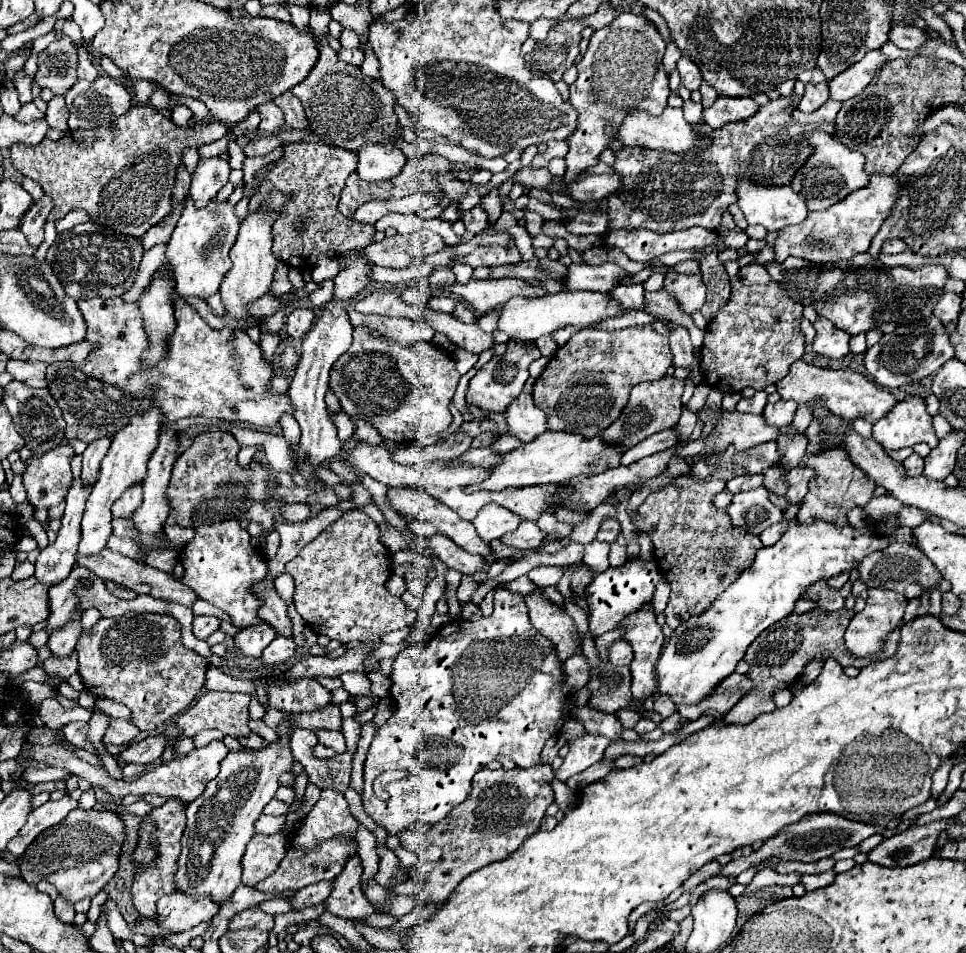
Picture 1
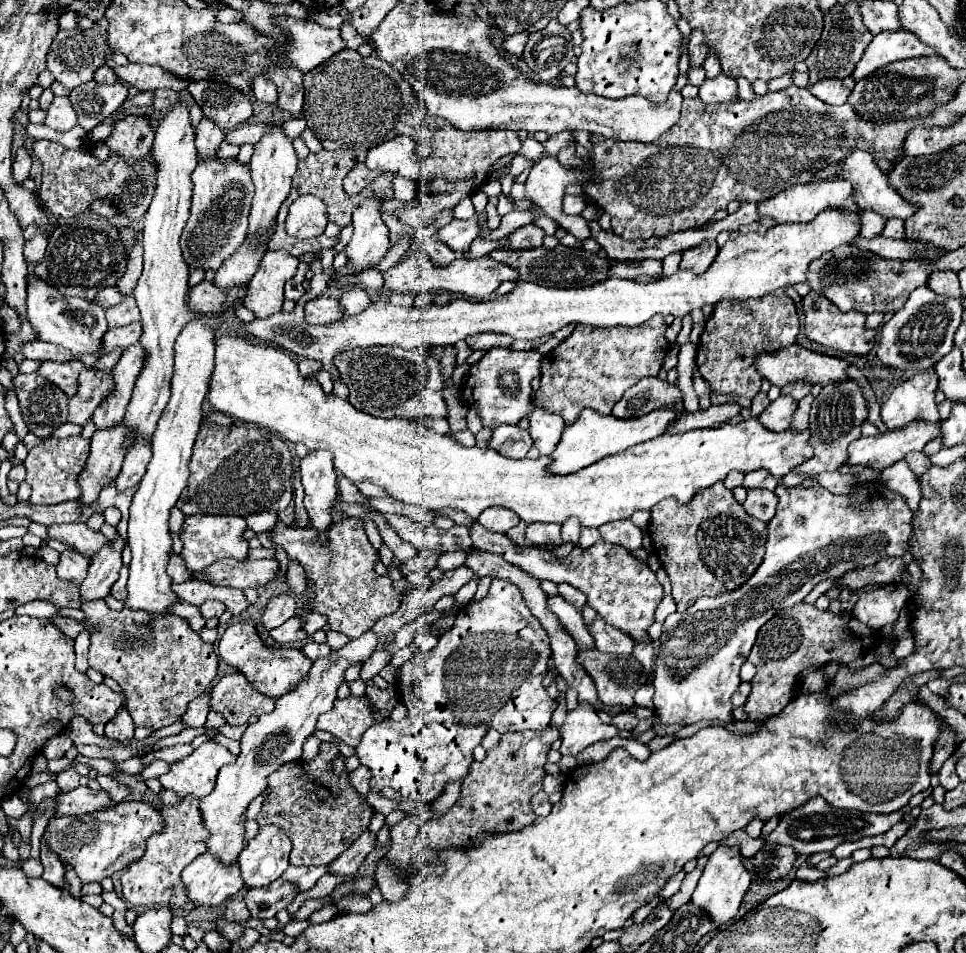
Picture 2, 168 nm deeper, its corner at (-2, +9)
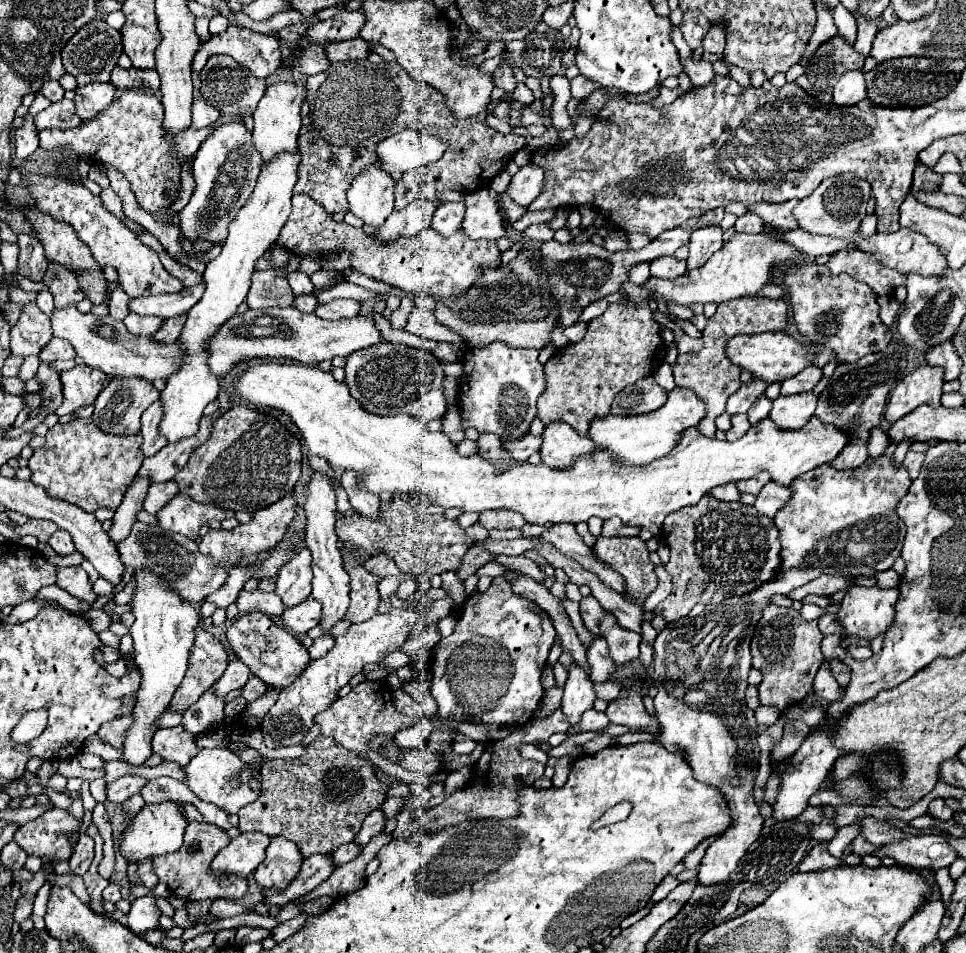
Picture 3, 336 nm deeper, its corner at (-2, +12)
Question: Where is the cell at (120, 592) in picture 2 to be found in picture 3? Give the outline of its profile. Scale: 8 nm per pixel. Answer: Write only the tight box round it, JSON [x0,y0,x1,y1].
[114,578,134,604]

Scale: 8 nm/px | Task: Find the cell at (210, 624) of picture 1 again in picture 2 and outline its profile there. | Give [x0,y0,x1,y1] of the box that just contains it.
[200,601,226,619]

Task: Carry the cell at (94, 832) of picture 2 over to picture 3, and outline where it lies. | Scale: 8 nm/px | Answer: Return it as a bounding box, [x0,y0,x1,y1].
[120,800,188,862]

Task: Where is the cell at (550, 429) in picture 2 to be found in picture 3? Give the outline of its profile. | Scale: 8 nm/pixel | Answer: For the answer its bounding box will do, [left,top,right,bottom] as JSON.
[540,422,596,468]

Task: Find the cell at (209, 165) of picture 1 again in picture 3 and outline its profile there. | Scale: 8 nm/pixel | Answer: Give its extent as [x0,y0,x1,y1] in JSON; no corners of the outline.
[192,98,220,128]

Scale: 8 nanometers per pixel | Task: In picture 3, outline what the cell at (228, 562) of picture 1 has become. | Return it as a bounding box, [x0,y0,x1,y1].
[156,494,234,540]

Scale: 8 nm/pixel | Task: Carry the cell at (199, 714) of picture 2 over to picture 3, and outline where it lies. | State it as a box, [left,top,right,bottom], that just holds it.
[212,658,252,696]

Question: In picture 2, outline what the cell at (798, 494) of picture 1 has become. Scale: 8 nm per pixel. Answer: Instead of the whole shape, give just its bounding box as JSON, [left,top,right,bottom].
[794,379,866,475]

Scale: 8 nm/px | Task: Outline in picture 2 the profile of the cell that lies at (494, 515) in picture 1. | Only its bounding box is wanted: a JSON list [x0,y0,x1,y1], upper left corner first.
[478,507,518,533]

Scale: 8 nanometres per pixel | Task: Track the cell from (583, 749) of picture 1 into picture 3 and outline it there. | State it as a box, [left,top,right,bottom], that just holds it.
[562,662,596,724]

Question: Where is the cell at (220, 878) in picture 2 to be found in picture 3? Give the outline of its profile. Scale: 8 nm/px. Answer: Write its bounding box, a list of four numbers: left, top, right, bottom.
[212,832,268,876]

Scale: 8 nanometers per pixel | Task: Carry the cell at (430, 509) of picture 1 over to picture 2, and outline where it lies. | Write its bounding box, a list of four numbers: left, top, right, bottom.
[470,523,664,643]

